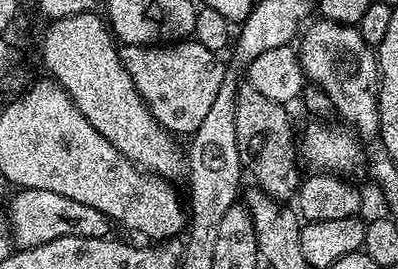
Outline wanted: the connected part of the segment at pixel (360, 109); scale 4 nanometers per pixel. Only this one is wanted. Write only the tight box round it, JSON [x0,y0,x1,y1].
[299,20,381,139]

